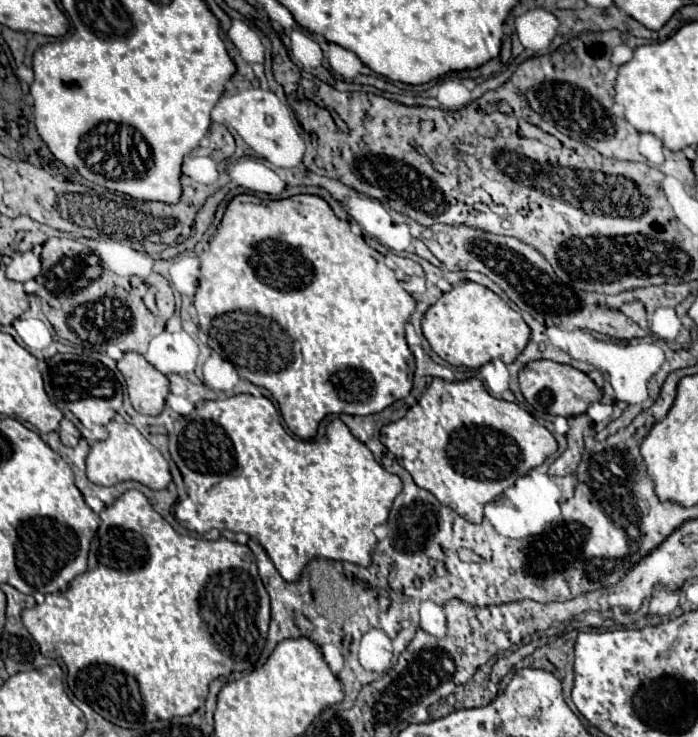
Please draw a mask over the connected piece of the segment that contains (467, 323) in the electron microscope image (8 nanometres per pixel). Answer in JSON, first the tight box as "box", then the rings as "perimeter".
{"box":[422,281,530,369],"perimeter":[[[464,281],[444,293],[424,315],[422,331],[430,347],[448,363],[478,369],[492,359],[512,363],[530,339],[530,327],[522,315],[510,309],[496,293],[484,285]]]}

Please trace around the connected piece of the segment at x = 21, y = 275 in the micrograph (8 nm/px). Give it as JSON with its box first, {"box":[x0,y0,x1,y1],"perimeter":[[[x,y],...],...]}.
{"box":[6,253,40,281],"perimeter":[[[14,253],[10,265],[6,267],[6,277],[12,281],[28,281],[40,273],[40,259],[32,253]]]}

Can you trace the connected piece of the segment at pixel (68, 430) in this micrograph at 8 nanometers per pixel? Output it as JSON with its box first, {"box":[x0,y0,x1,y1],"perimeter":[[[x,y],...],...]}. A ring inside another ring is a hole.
{"box":[60,419,80,447],"perimeter":[[[62,419],[60,421],[60,425],[62,425],[62,429],[60,429],[60,441],[66,445],[66,447],[76,447],[78,445],[78,441],[80,441],[80,431],[76,429],[76,425],[70,421],[70,419]]]}

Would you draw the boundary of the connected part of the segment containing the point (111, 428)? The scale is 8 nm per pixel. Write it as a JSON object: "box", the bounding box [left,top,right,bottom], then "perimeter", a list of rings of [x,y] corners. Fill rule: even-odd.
{"box":[86,423,172,489],"perimeter":[[[108,423],[108,439],[98,441],[86,459],[86,475],[96,485],[116,485],[120,481],[140,481],[142,485],[150,489],[166,489],[172,481],[168,461],[162,457],[162,453],[130,423]]]}

